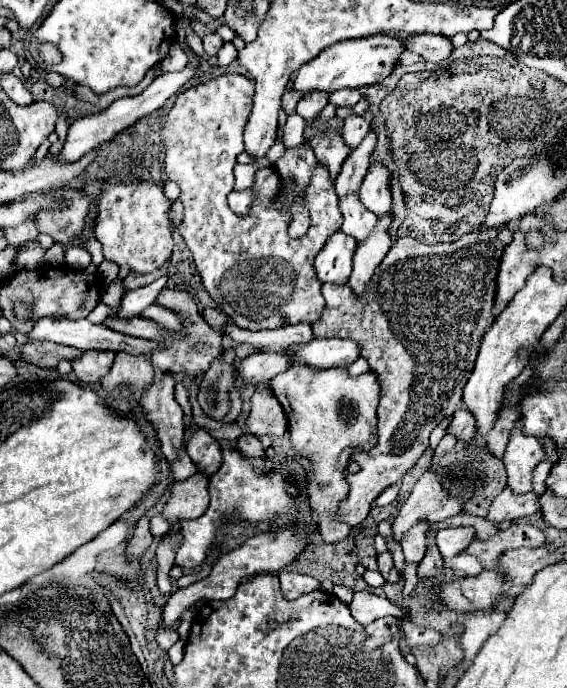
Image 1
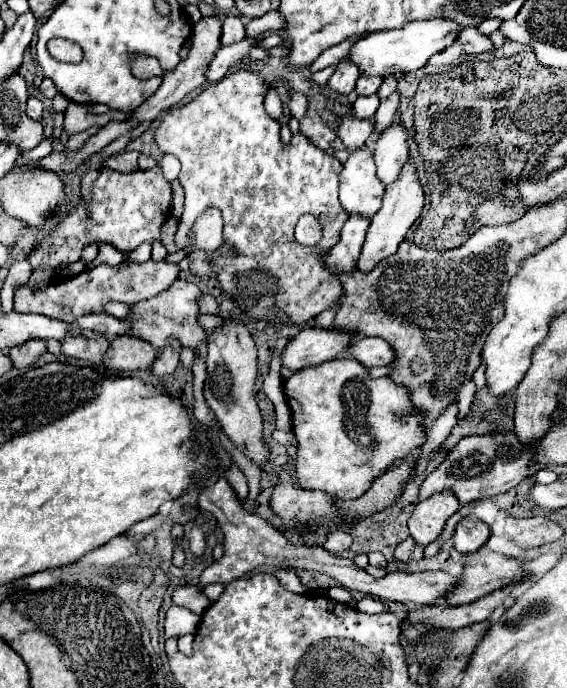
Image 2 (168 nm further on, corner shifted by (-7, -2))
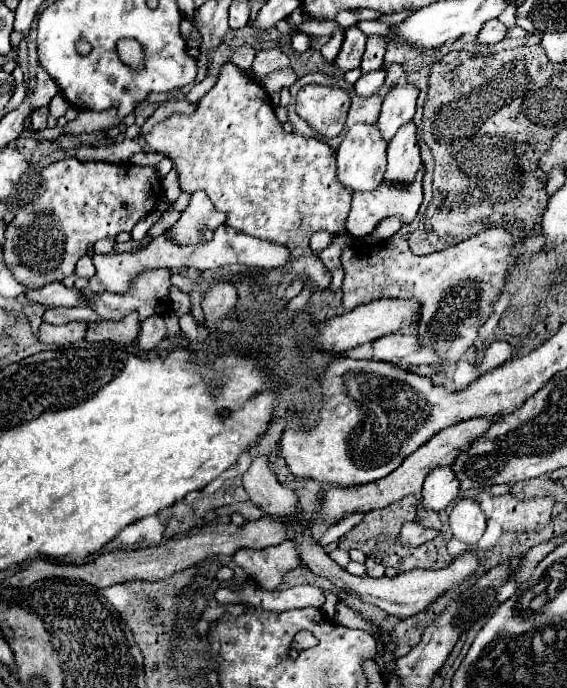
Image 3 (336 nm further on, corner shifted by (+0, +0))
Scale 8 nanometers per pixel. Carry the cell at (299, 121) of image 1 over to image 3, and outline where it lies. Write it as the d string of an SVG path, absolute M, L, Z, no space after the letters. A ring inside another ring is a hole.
M279 69L279 71L269 73L269 77L265 77L263 87L267 89L269 95L273 95L285 87L291 87L295 81L297 81L297 75L293 69Z

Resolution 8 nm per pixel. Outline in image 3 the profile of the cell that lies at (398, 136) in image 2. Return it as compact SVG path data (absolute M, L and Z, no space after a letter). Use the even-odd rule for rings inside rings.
M401 81L387 91L387 95L383 99L379 121L377 121L381 133L385 135L387 141L391 141L393 135L397 133L397 129L415 115L417 95L419 95L417 87L407 81Z

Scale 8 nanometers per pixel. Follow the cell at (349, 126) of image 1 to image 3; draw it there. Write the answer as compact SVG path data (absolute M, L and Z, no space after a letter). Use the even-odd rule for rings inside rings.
M377 69L377 71L371 71L369 75L363 75L357 83L355 83L355 89L359 95L373 95L379 91L379 87L383 85L385 81L385 69Z

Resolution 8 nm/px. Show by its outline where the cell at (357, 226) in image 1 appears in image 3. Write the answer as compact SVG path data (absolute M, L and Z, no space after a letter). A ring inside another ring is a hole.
M377 123L353 125L337 149L337 179L353 191L373 191L383 181L385 151L387 141L381 137L381 131L377 131Z

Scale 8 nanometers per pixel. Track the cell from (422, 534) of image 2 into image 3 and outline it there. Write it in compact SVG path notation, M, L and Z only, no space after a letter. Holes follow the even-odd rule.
M449 465L437 467L437 471L429 471L423 485L423 507L431 511L441 511L457 497L459 497L459 479L453 475Z

